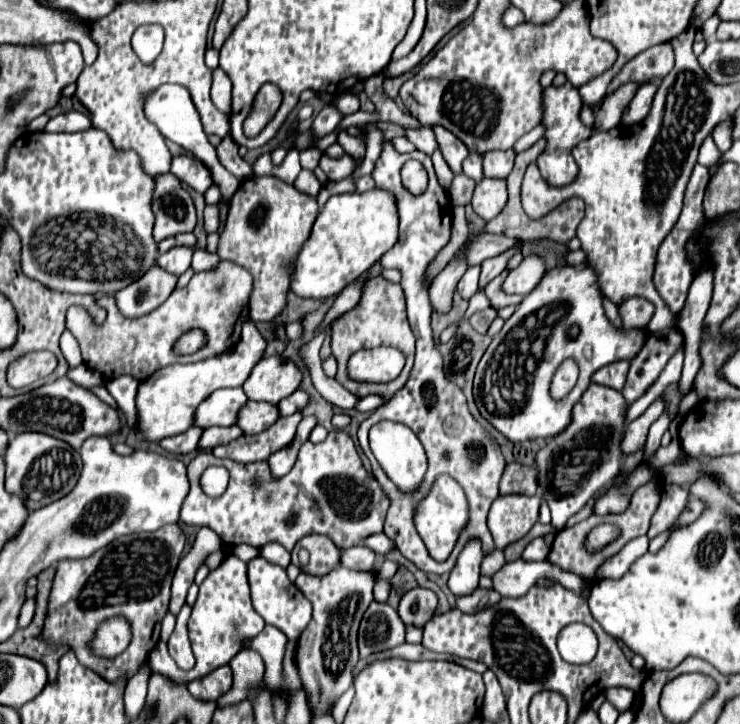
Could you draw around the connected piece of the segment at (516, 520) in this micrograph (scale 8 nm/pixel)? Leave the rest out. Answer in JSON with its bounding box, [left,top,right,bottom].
[488,494,538,550]

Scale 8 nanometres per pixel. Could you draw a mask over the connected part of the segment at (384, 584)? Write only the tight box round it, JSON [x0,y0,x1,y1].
[373,580,390,602]

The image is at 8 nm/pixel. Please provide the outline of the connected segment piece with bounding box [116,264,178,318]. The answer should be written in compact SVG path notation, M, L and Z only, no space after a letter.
M154 264L154 268L150 268L150 272L146 272L138 282L122 288L116 294L116 304L128 318L150 314L154 308L166 302L166 298L174 292L176 282L176 276L164 274L164 270Z

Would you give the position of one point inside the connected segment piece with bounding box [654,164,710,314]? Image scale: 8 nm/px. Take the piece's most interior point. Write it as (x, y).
(674, 274)

